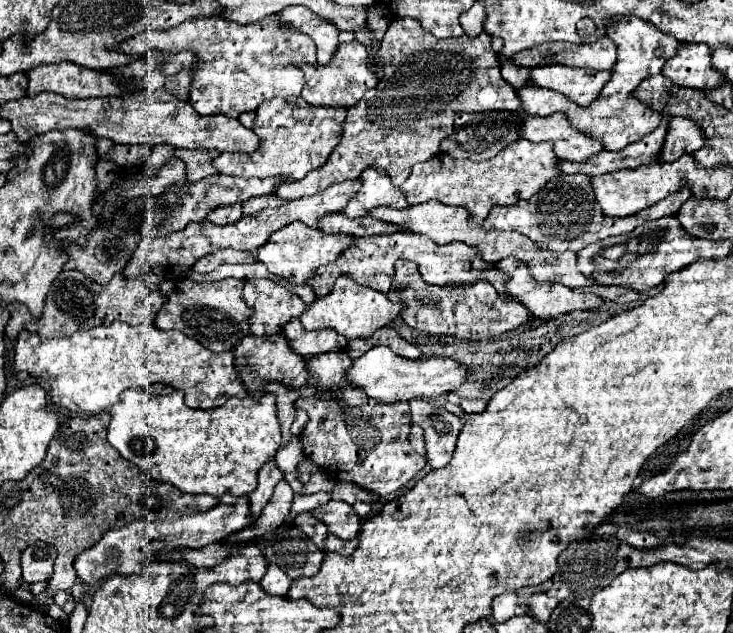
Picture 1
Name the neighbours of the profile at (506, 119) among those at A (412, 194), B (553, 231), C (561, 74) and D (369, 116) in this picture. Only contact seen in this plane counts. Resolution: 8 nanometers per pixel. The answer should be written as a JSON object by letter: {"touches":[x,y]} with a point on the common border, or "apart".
{"A":{"touches":[479,160]},"B":"apart","C":"apart","D":{"touches":[471,112]}}

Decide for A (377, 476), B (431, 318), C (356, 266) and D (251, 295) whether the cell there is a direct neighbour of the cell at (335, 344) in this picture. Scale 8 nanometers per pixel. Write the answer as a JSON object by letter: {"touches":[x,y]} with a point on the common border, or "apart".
{"A":{"touches":[328,351]},"B":"apart","C":"apart","D":{"touches":[287,322]}}

